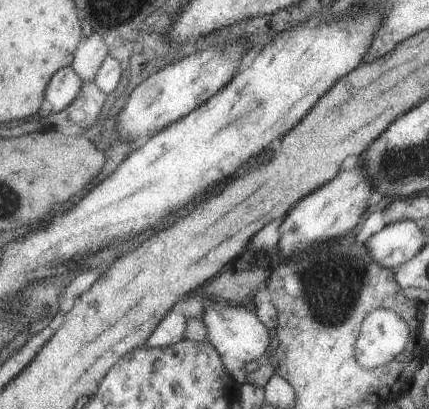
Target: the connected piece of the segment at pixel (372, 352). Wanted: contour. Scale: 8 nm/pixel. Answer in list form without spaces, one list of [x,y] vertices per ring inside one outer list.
[[[375,309],[363,323],[356,355],[363,367],[373,369],[401,355],[410,339],[411,329],[399,313]]]

